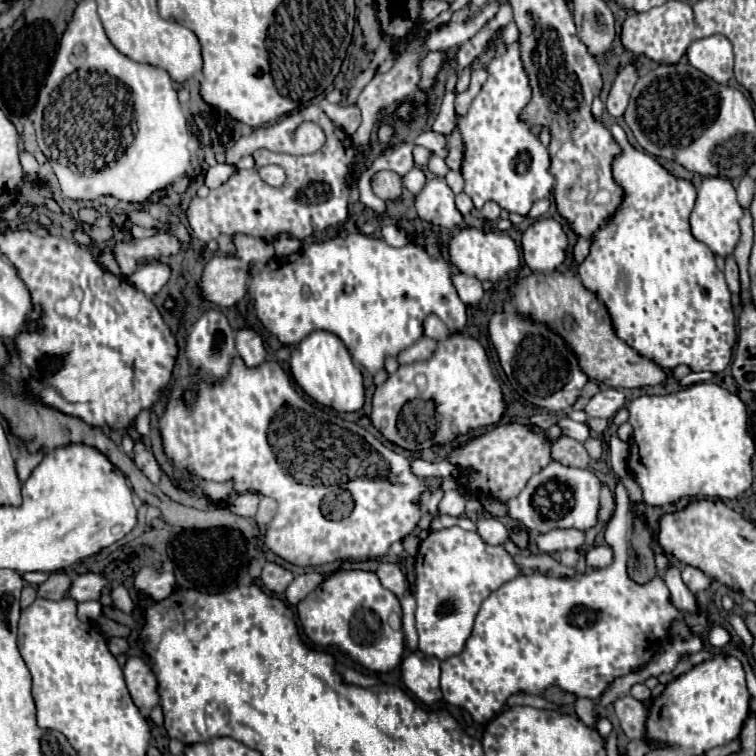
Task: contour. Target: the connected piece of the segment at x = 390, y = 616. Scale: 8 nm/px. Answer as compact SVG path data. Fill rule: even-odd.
M335 572L331 578L323 580L303 602L297 604L297 614L305 636L313 644L333 646L369 672L391 672L403 660L405 636L399 598L383 588L373 572Z

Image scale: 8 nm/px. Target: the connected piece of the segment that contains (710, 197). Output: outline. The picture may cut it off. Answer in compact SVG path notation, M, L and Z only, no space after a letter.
M709 177L701 182L701 188L697 192L697 204L691 214L691 232L699 242L707 244L713 250L713 254L723 256L723 258L733 254L739 242L739 218L741 216L743 216L743 208L739 206L737 192L727 178Z

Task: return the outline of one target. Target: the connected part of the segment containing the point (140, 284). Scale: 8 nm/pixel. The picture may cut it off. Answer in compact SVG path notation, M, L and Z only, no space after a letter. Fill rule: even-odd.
M151 262L151 264L145 264L141 268L135 270L133 276L129 276L127 280L137 288L141 290L143 294L147 296L153 296L157 294L171 278L171 268L163 262Z

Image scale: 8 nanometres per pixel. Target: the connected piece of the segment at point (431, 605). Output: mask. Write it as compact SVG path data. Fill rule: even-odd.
M459 526L429 532L419 546L415 570L415 628L419 634L419 650L439 660L463 652L481 602L501 584L521 574L521 566L515 564L505 546L489 546L477 532Z

